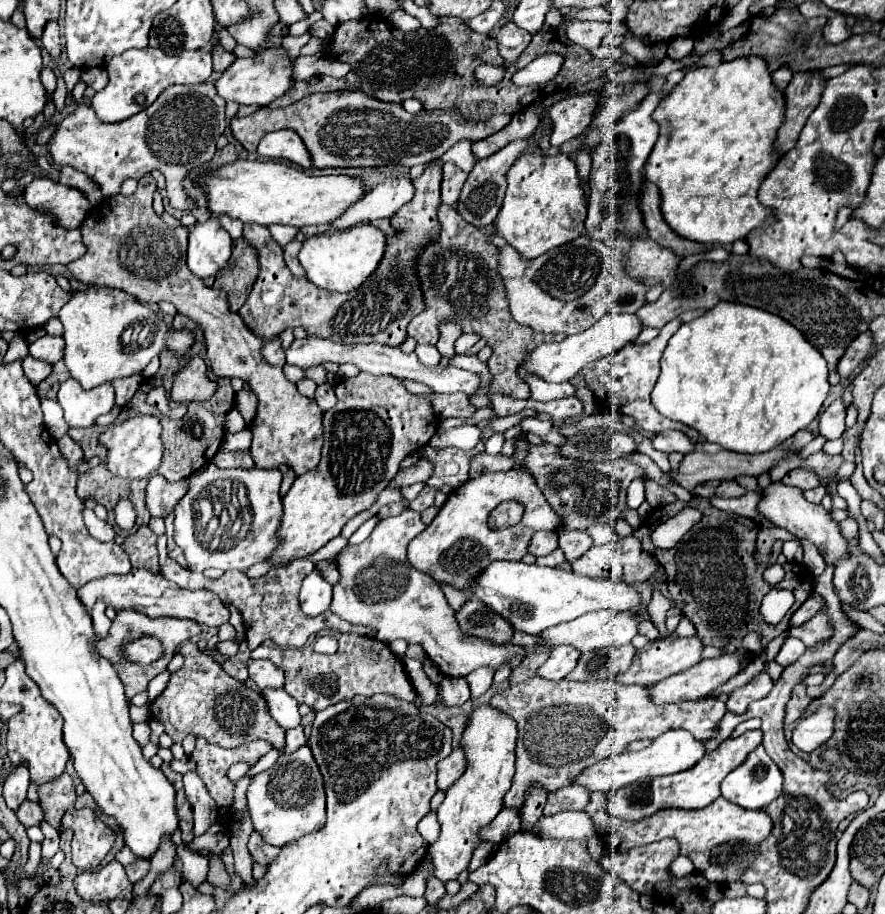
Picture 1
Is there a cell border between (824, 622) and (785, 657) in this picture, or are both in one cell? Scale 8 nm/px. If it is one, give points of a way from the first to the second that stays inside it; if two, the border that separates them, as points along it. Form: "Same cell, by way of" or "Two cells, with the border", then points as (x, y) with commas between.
Two cells, with the border (789, 636), (800, 639), (800, 641), (803, 641), (807, 645), (807, 648)

